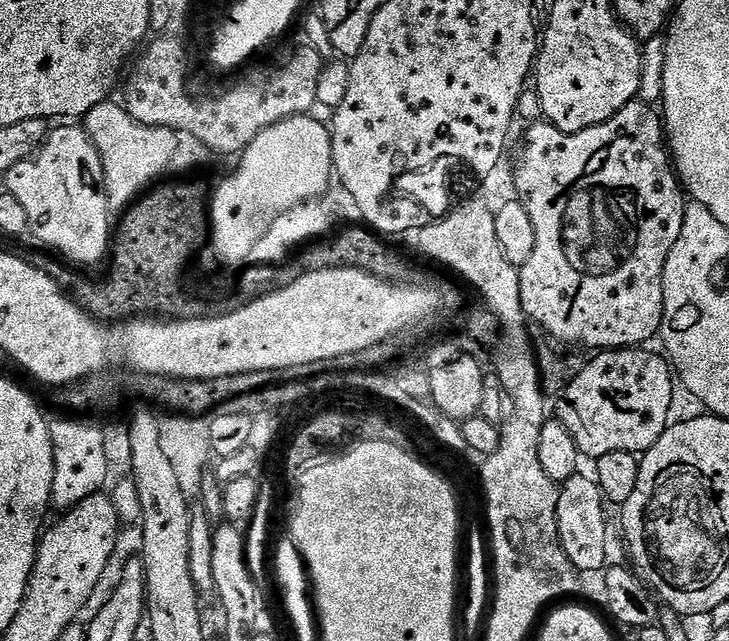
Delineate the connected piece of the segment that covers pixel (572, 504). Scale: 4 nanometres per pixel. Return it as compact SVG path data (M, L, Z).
M577 474L559 485L558 534L562 542L562 550L566 550L566 558L570 558L577 572L587 574L587 572L598 571L599 573L609 563L607 562L608 516L604 513L606 501L595 479L591 475L584 475Z

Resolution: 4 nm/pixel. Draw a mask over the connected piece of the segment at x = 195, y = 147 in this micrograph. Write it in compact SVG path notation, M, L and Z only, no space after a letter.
M112 103L94 106L94 110L83 117L82 127L102 158L108 207L113 213L123 213L141 193L151 189L161 178L175 177L172 176L175 172L188 172L198 167L204 159L209 159L207 146L198 142L194 134L137 124L123 103Z

